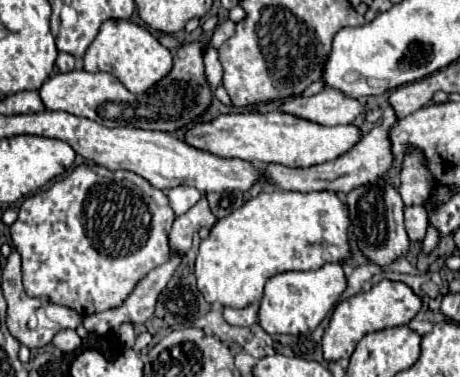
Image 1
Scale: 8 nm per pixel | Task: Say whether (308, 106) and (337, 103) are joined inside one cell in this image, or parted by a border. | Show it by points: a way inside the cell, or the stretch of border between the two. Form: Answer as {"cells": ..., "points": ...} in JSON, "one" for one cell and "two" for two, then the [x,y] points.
{"cells":"one","points":[[323,98]]}

